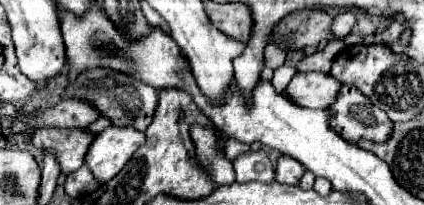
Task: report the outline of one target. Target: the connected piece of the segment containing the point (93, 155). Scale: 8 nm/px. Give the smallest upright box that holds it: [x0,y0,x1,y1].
[86,126,146,182]

